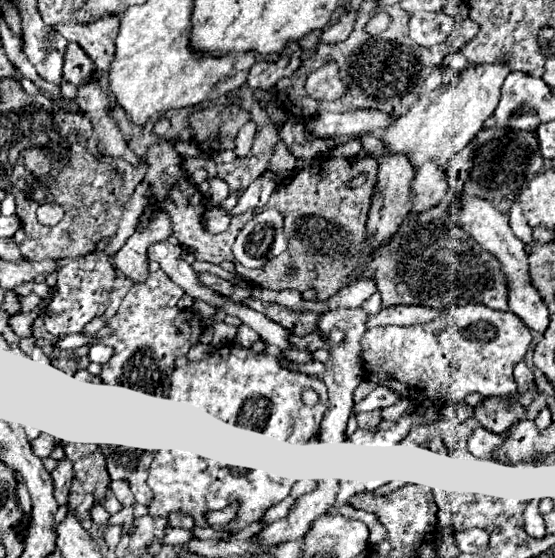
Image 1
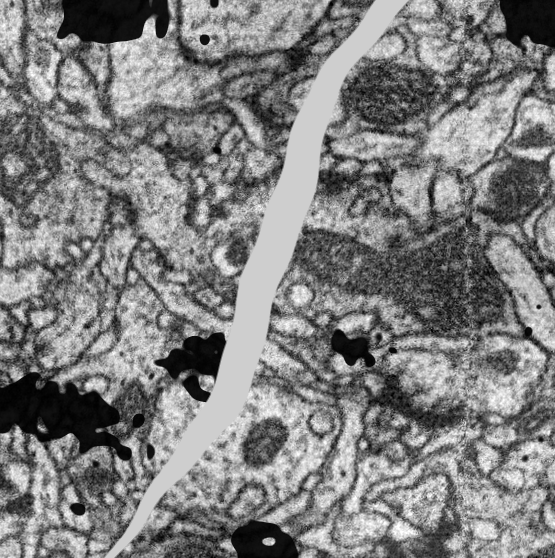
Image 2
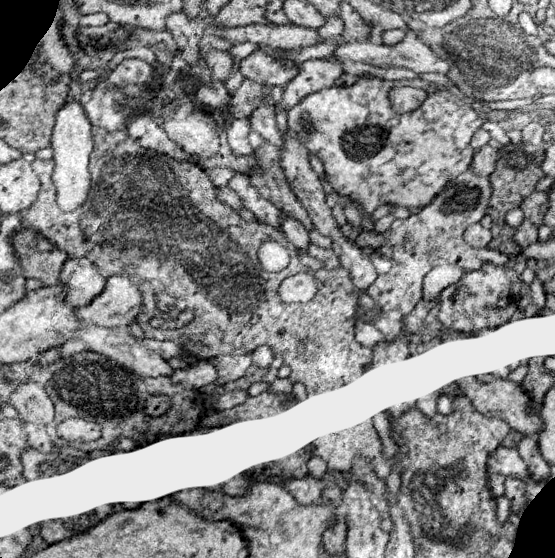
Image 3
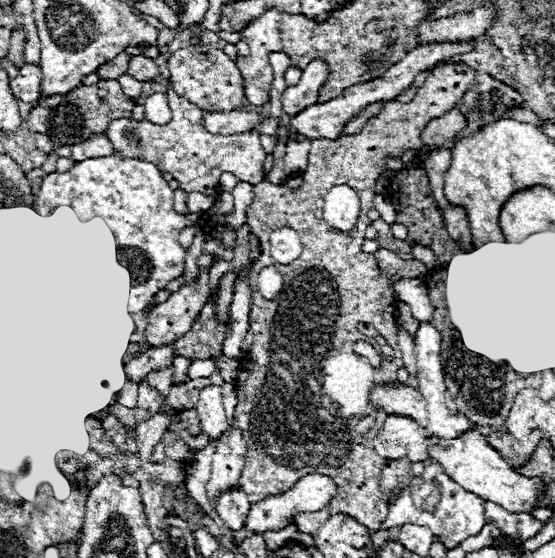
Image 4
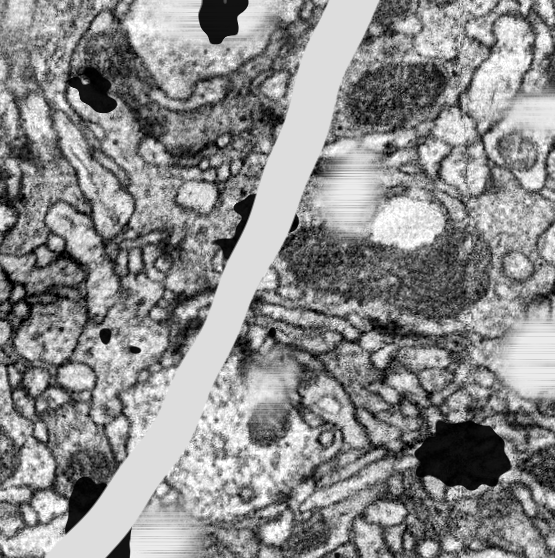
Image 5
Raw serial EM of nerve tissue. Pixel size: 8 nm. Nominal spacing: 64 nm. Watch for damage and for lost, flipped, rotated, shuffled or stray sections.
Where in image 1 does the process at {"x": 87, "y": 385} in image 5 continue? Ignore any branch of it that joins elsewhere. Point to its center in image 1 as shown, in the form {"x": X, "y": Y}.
{"x": 101, "y": 354}

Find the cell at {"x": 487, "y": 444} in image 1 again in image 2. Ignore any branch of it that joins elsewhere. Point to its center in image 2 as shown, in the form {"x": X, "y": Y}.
{"x": 490, "y": 459}

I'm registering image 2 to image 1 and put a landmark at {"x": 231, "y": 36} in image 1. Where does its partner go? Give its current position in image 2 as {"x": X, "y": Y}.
{"x": 212, "y": 52}

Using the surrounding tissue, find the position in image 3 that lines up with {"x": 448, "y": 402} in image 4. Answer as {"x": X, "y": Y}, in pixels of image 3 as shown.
{"x": 80, "y": 348}

